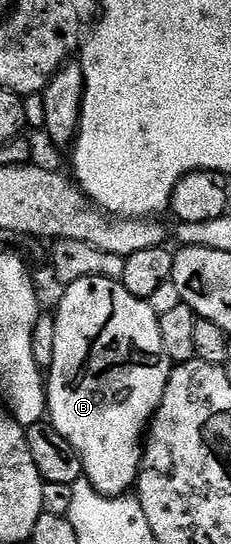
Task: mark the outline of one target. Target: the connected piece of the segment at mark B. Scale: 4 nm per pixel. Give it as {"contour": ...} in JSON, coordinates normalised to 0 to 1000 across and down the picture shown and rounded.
{"contour":[[[446,507],[351,509],[268,531],[273,546],[255,551],[255,568],[229,574],[238,597],[247,599],[247,629],[229,629],[229,665],[195,691],[203,708],[203,756],[212,776],[333,827],[333,835],[359,851],[359,875],[390,882],[411,901],[442,912],[528,912],[571,903],[576,892],[602,879],[602,855],[619,851],[619,818],[628,796],[667,767],[671,756],[688,752],[697,732],[714,724],[723,699],[740,691],[749,675],[736,662],[706,649],[697,636],[697,599],[688,581],[654,568],[649,557],[632,551],[602,551],[515,515],[476,515]]]}

